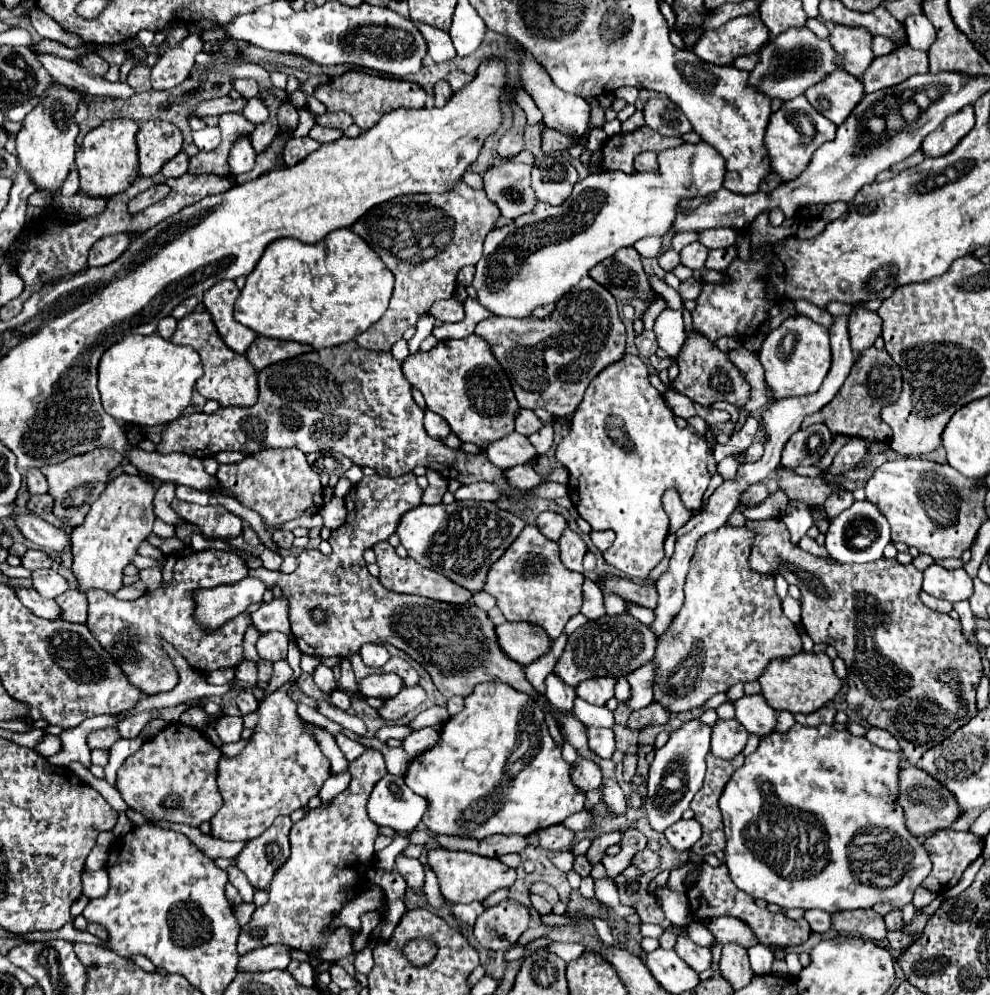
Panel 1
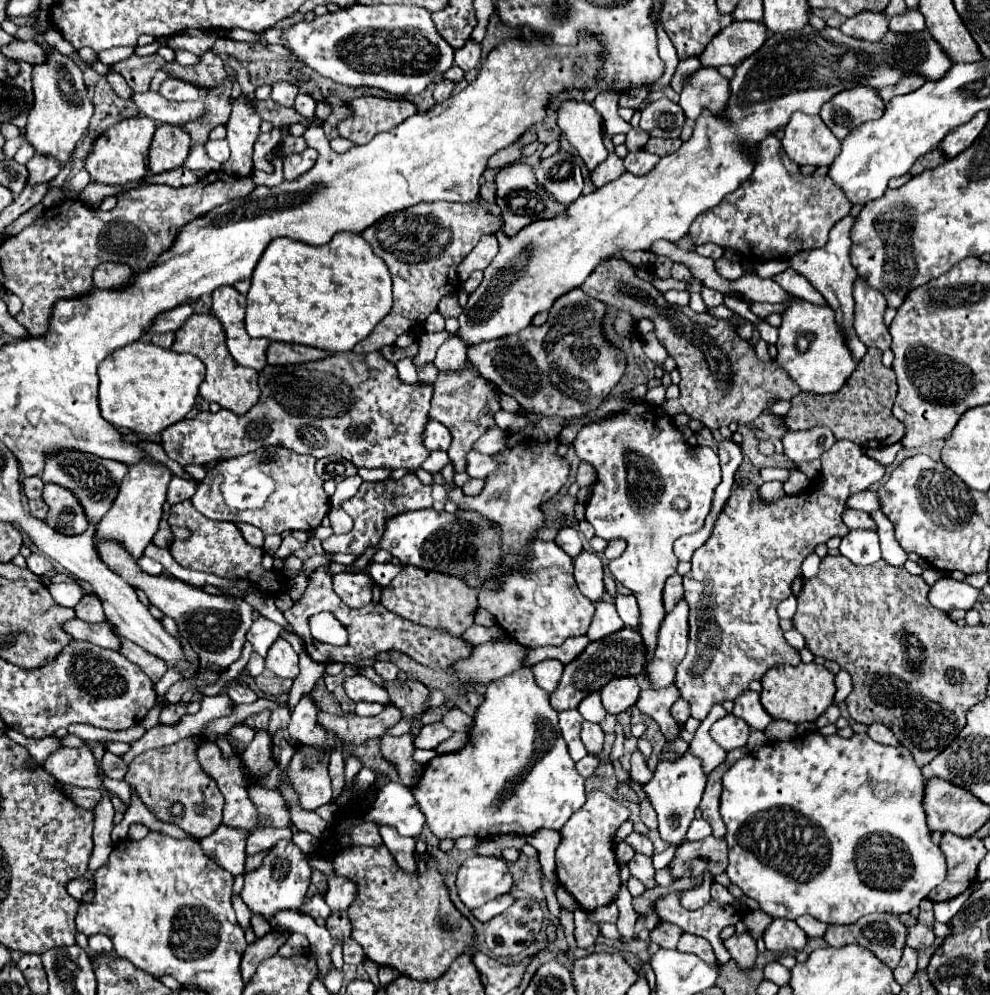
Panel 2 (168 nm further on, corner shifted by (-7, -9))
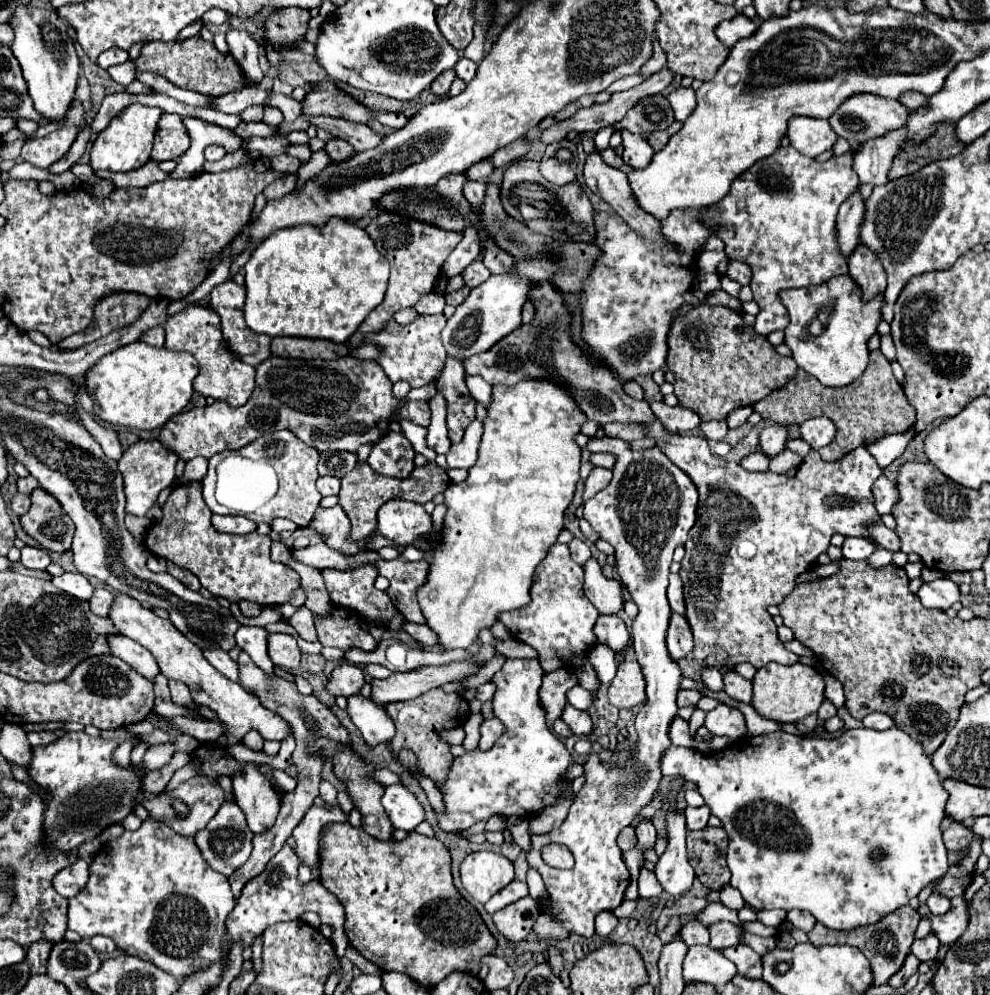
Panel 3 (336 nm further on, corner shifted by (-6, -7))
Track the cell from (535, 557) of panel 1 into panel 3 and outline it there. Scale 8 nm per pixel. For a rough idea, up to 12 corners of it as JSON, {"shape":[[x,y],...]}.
{"shape":[[555,543],[499,621],[545,673],[595,645],[583,569]]}

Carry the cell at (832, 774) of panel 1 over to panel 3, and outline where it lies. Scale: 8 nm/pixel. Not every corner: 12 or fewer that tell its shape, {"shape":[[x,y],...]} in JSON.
{"shape":[[897,727],[671,745],[731,887],[831,929],[949,869]]}

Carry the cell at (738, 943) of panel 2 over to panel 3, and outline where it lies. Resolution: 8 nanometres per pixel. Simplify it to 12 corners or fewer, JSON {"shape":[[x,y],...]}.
{"shape":[[719,921],[709,927],[715,949],[741,943],[741,929]]}

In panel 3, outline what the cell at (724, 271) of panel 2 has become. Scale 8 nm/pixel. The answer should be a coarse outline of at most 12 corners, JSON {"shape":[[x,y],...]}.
{"shape":[[729,261],[725,275],[749,285],[751,269],[745,263]]}

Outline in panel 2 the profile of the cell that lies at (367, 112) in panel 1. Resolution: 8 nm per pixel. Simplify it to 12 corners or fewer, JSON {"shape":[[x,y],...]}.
{"shape":[[360,97],[338,133],[356,145],[416,113],[404,99]]}

